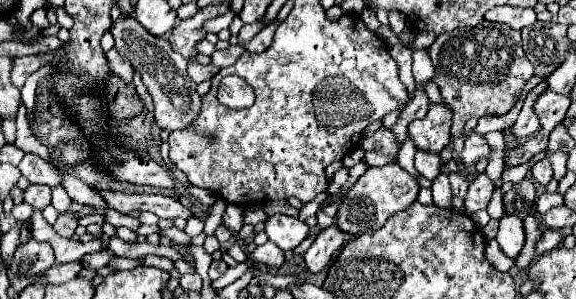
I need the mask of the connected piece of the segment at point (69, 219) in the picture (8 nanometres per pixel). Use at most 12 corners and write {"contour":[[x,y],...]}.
{"contour":[[59,214],[55,226],[59,235],[71,238],[78,221],[73,214]]}

